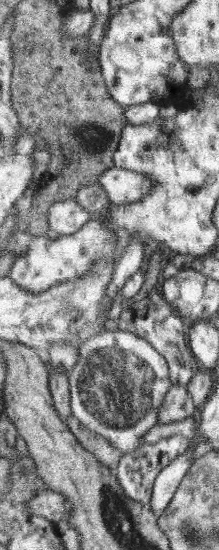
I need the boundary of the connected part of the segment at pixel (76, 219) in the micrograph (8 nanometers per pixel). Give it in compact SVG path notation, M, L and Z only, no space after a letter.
M76 199L61 200L50 208L50 230L68 236L82 230L91 220L88 209Z

